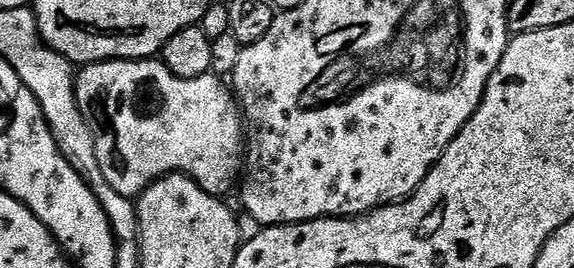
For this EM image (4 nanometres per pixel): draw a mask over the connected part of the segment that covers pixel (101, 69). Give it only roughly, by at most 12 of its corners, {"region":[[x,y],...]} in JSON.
{"region":[[94,62],[76,103],[123,198],[185,174],[224,196],[246,130],[209,72]]}

